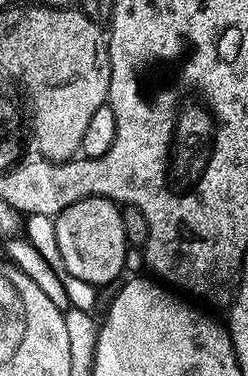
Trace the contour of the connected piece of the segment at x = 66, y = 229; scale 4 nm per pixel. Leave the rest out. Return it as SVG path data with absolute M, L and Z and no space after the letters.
M91 196L74 202L74 206L66 206L66 210L54 217L56 252L69 277L72 275L84 284L108 284L111 280L121 279L130 241L119 211L121 209L105 196Z

